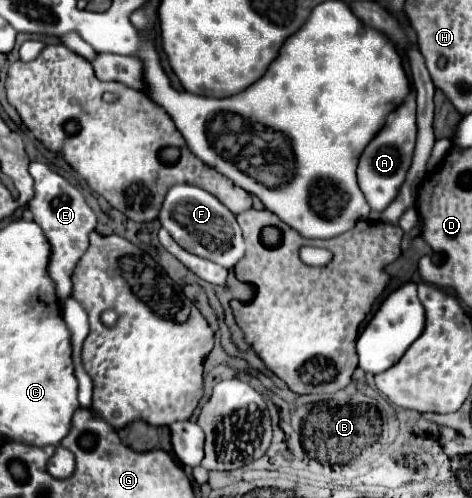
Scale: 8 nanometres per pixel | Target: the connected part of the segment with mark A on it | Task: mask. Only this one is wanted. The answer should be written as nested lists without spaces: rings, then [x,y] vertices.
[[[412,89],[410,99],[388,119],[388,123],[382,127],[382,131],[370,141],[370,145],[364,149],[358,165],[358,185],[372,207],[372,211],[384,211],[398,195],[406,173],[412,165],[414,155],[414,143],[416,143],[416,95]]]

